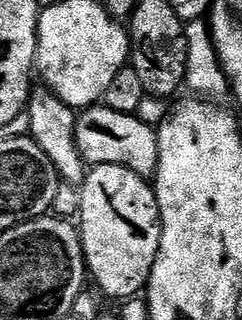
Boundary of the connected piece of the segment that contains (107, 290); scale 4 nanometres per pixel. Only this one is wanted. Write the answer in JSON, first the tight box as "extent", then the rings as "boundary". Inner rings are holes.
{"extent":[78,164,160,299],"boundary":[[[114,164],[94,166],[87,171],[80,191],[80,212],[78,229],[80,243],[84,246],[84,260],[87,273],[96,281],[95,289],[105,299],[135,298],[148,285],[148,277],[154,268],[154,260],[160,247],[160,209],[156,191],[145,179],[139,178],[133,170],[127,170]]]}

